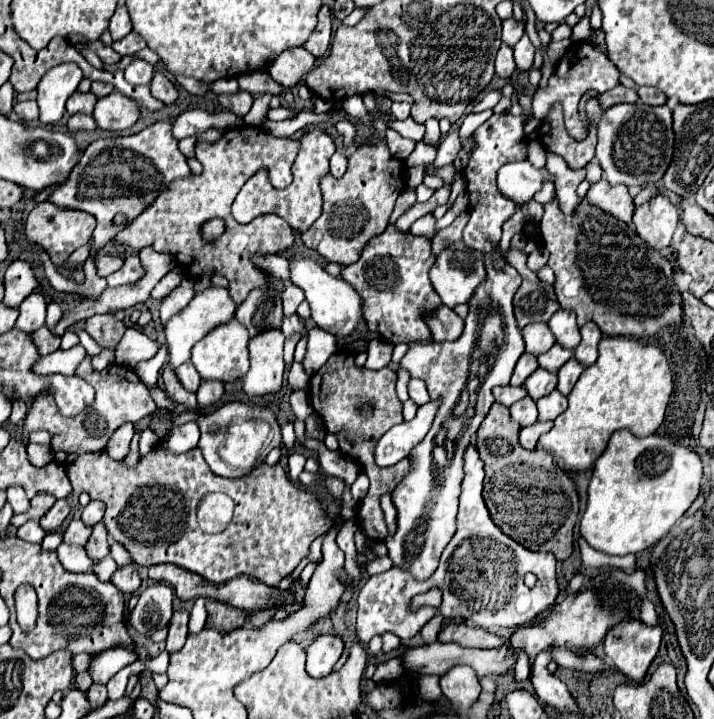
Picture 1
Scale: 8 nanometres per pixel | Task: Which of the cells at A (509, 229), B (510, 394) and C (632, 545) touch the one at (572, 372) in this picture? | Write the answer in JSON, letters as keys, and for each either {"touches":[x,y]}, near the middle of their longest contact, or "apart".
{"A":"apart","B":"apart","C":"apart"}

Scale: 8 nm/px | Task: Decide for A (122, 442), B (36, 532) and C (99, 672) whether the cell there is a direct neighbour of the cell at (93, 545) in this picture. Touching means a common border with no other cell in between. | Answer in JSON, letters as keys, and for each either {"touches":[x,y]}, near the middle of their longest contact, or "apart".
{"A":"apart","B":"apart","C":"apart"}

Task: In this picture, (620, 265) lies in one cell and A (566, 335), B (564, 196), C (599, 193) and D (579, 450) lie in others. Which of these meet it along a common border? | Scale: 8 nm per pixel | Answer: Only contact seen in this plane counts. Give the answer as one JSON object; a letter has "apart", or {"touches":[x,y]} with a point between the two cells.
{"A":{"touches":[574,314]},"B":{"touches":[563,212]},"C":{"touches":[607,212]},"D":{"touches":[625,336]}}

